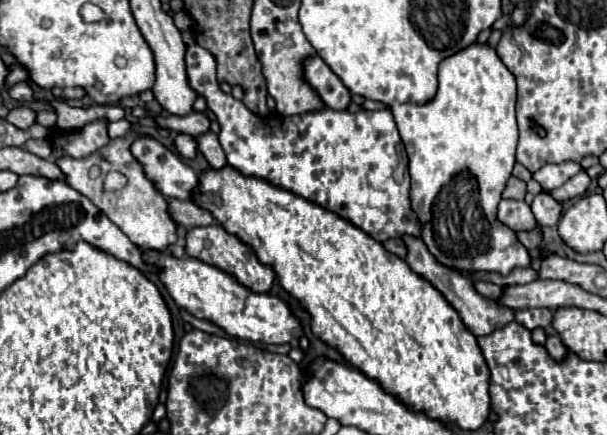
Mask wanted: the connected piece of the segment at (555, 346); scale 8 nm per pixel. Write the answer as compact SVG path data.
M548 335L548 337L546 337L546 349L548 349L548 353L550 353L556 361L560 361L560 359L566 355L566 347L562 345L562 341L560 341L558 335Z

